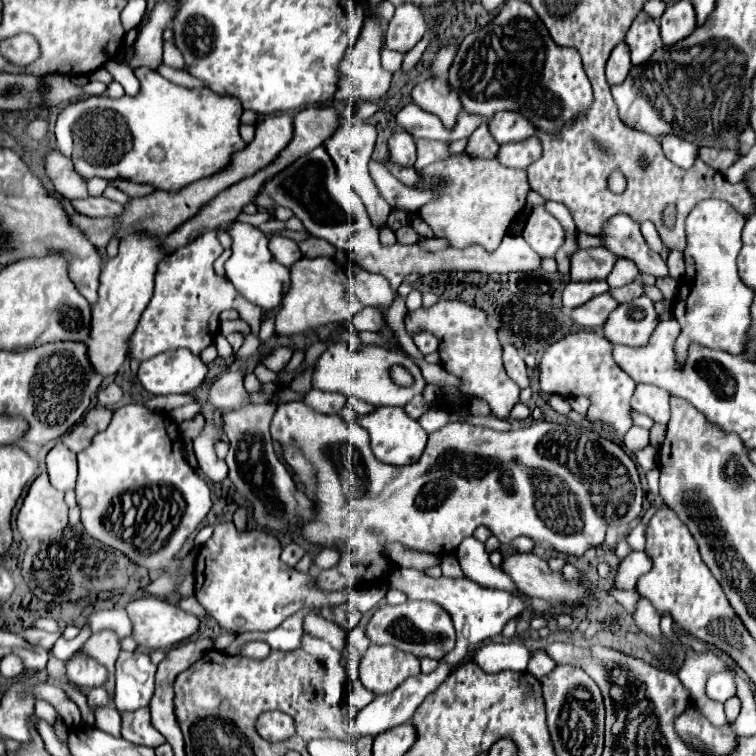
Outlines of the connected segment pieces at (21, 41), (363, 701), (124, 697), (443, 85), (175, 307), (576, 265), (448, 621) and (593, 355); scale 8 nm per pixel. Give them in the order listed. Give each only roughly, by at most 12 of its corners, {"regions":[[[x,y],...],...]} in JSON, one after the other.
{"regions":[[[18,34],[2,44],[10,62],[30,64],[38,44],[30,34]],[[350,688],[348,702],[360,710],[374,700],[372,692]],[[120,652],[114,704],[120,712],[150,706],[156,664]],[[424,80],[412,100],[452,130],[462,110],[446,80]],[[216,230],[158,264],[128,358],[200,352],[218,316],[240,312],[259,337],[262,310],[212,264]],[[606,248],[576,250],[572,280],[604,280],[616,262]],[[432,602],[380,606],[366,624],[372,644],[444,658],[452,618]],[[592,330],[554,342],[540,388],[592,400],[588,420],[622,438],[632,378]]]}

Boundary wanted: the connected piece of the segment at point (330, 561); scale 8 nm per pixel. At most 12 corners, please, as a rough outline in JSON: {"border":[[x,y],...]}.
{"border":[[326,548],[314,558],[318,568],[340,562],[340,550]]}

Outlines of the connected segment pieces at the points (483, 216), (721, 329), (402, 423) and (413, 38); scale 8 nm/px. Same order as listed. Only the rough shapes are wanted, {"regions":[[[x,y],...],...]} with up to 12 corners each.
{"regions":[[[452,156],[418,214],[452,248],[496,250],[526,204],[528,176]],[[702,200],[686,218],[676,352],[744,354],[754,298],[740,216]],[[404,408],[360,416],[378,460],[420,460],[428,434]],[[400,4],[386,48],[408,52],[426,32],[416,4]]]}

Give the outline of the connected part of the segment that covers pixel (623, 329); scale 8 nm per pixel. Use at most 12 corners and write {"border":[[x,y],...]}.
{"border":[[646,296],[618,304],[604,324],[612,344],[642,346],[658,324]]}

